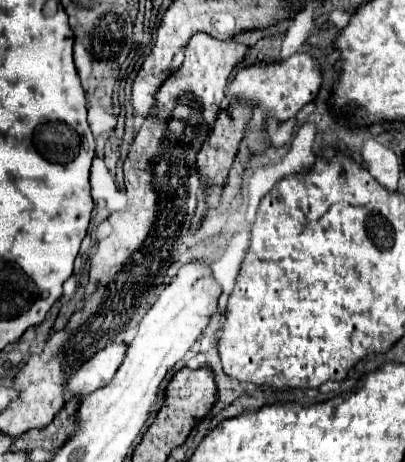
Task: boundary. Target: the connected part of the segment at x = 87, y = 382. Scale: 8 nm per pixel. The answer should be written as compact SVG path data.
M110 344L104 350L96 352L72 376L68 376L64 400L70 400L74 396L84 398L86 394L98 390L100 386L106 386L112 380L118 366L122 364L124 354L126 354L126 344Z

